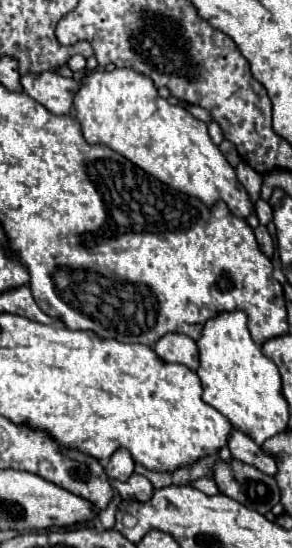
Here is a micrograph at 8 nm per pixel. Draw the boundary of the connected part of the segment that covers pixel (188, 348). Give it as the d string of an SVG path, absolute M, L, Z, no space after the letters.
M169 333L169 335L161 337L153 349L167 363L187 365L191 371L197 371L197 367L199 367L199 349L197 349L195 341L187 335Z

